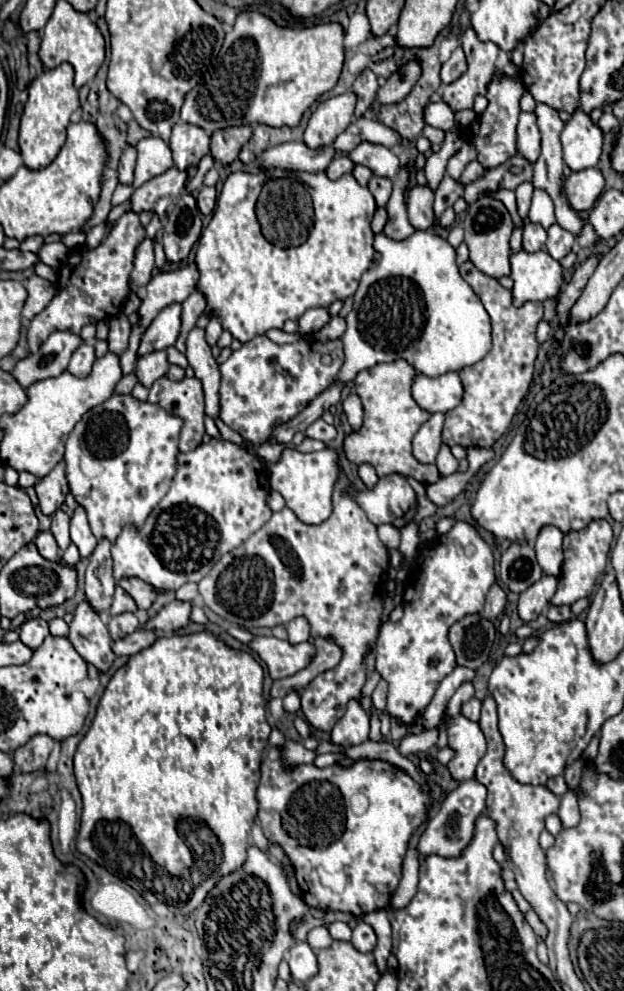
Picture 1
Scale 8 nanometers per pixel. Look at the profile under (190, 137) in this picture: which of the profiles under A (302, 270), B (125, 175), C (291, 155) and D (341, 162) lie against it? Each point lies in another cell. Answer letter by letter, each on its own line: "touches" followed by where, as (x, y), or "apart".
A: apart
B: apart
C: apart
D: apart

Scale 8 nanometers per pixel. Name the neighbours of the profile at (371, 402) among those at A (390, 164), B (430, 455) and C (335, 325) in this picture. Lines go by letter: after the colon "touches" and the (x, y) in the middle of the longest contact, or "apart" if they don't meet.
A: apart
B: touches (411, 444)
C: apart

